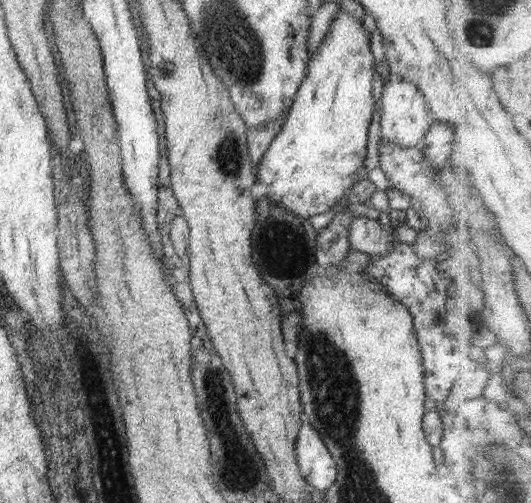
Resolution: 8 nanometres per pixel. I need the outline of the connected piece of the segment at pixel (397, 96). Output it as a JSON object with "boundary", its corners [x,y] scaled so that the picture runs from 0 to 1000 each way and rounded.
{"boundary":[[[734,145],[714,199],[718,280],[746,286],[757,294],[785,292],[787,282],[798,276],[810,258],[810,249],[819,241],[819,231],[806,219],[802,195],[795,181],[787,179],[782,167],[766,161],[759,151]]]}

